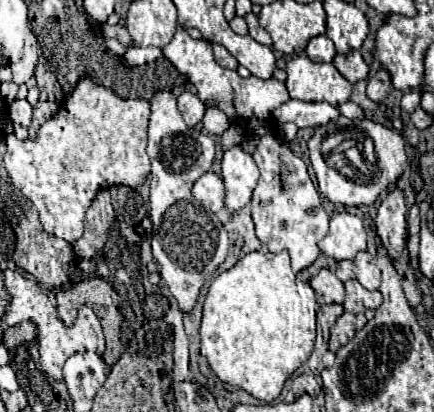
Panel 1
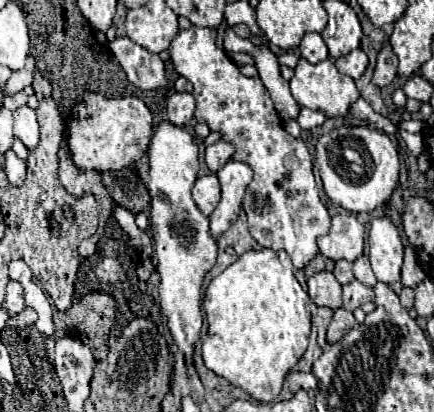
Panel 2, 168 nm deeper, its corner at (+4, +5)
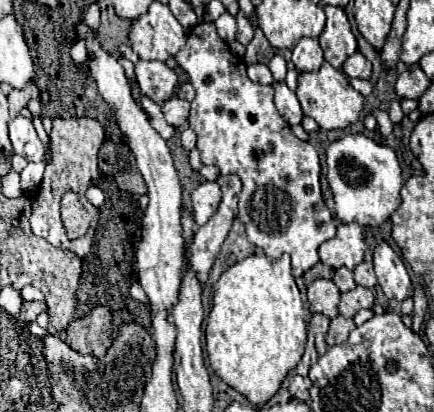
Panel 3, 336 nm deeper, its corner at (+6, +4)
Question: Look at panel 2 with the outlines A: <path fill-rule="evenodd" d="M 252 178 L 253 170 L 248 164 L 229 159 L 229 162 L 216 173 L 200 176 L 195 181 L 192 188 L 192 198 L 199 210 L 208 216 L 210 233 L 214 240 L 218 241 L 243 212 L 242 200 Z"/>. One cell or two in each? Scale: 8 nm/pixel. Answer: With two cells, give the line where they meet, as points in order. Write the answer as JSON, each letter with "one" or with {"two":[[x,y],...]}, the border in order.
{"A":{"two":[[216,173],[220,188],[220,200],[208,217]]}}

